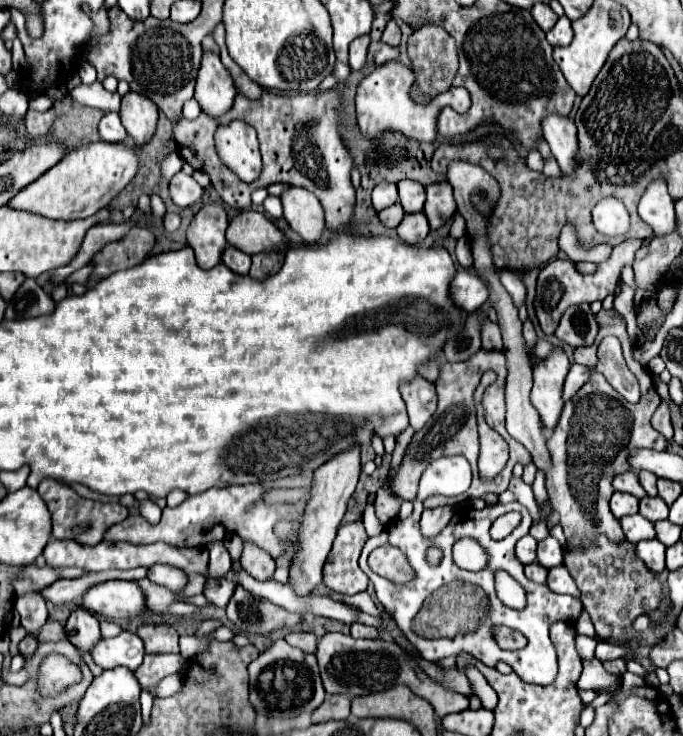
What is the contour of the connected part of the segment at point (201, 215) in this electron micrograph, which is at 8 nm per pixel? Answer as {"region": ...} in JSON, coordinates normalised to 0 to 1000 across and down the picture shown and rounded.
{"region":[[[299,279],[287,295],[281,298],[278,308],[275,308],[275,333],[284,338],[287,344],[287,355],[296,365],[310,365],[313,360],[322,357],[322,349],[325,349],[325,341],[331,336],[331,325],[328,325],[328,317],[331,317],[331,308],[334,308],[334,292],[331,287],[325,284],[325,279]]]}

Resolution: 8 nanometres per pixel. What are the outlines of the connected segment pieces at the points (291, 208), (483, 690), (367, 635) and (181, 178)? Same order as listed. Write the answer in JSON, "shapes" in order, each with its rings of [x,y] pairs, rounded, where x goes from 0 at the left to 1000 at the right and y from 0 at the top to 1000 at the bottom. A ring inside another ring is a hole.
{"shapes":[[[[422,254],[410,270],[422,306],[448,330],[466,330],[474,311],[474,284],[469,273],[442,254]]],[[[685,906],[682,920],[688,923],[691,936],[694,936],[694,942],[703,947],[706,958],[709,958],[712,963],[720,963],[720,961],[729,955],[729,947],[726,947],[726,942],[723,942],[723,936],[714,931],[714,925],[706,923],[706,917],[700,917],[700,912],[697,912],[694,906]]],[[[518,846],[512,863],[518,868],[553,868],[553,857],[548,852],[539,852],[539,849],[530,849],[530,846]]],[[[258,235],[249,246],[249,268],[261,281],[278,281],[281,276],[293,273],[299,265],[299,257],[287,249],[284,240]]]]}

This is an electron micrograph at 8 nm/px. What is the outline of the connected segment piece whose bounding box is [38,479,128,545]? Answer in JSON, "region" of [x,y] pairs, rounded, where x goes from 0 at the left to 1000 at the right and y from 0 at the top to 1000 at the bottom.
{"region":[[[64,651],[56,659],[56,670],[76,697],[76,727],[82,732],[108,732],[123,740],[141,740],[152,732],[152,721],[158,721],[164,713],[176,711],[187,700],[187,692],[176,683],[146,683],[123,678],[102,662],[94,662],[79,651]]]}

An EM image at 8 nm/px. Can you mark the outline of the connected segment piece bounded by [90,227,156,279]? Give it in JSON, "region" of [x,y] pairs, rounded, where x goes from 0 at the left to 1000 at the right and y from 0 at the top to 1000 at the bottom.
{"region":[[[196,308],[182,325],[152,333],[135,349],[132,379],[152,379],[176,365],[205,360],[223,341],[228,325],[217,308]]]}

